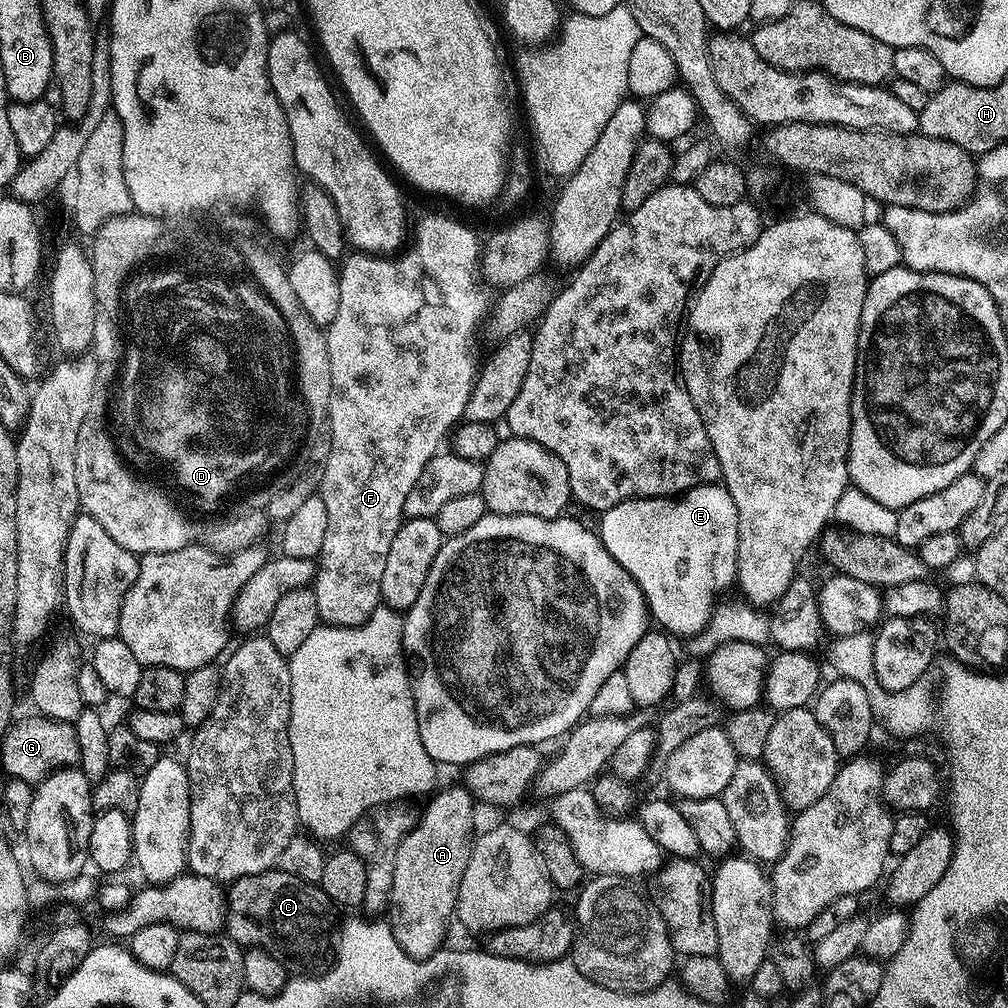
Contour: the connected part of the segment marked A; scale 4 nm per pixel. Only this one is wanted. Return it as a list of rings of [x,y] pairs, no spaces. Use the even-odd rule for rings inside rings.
[[[463,786],[444,788],[419,813],[416,825],[406,834],[398,846],[398,858],[394,858],[394,882],[392,893],[388,896],[387,915],[392,915],[390,927],[398,946],[410,958],[425,960],[441,951],[448,923],[453,923],[458,886],[462,886],[462,874],[466,874],[466,862],[470,862],[474,831],[472,832],[472,804],[474,797]]]

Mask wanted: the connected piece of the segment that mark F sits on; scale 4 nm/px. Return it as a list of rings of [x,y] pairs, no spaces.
[[[424,216],[420,225],[415,225],[414,239],[410,247],[395,258],[385,258],[380,254],[352,254],[343,261],[340,273],[340,294],[338,296],[338,314],[334,314],[334,322],[327,325],[328,357],[330,358],[330,378],[332,394],[328,397],[326,421],[332,431],[330,435],[330,454],[324,463],[324,473],[320,483],[319,496],[326,502],[326,538],[322,542],[322,550],[318,557],[314,577],[314,591],[318,598],[318,614],[325,625],[341,630],[355,630],[359,624],[366,622],[376,608],[381,607],[380,587],[382,586],[382,570],[386,570],[386,554],[390,554],[390,542],[394,542],[394,534],[398,534],[404,515],[404,503],[410,490],[422,478],[426,471],[426,462],[441,451],[440,439],[447,437],[455,425],[461,423],[466,402],[470,399],[477,375],[477,363],[472,362],[472,338],[476,327],[481,327],[490,308],[490,300],[480,293],[476,285],[478,261],[482,256],[482,244],[476,236],[460,220],[451,220],[448,216]]]

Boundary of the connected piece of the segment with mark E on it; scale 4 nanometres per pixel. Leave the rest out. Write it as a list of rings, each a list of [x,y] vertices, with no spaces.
[[[723,483],[700,484],[679,496],[637,496],[620,500],[618,506],[602,513],[598,527],[600,541],[610,554],[638,582],[653,621],[665,633],[686,638],[704,627],[719,592],[736,584],[738,562],[738,506]]]

